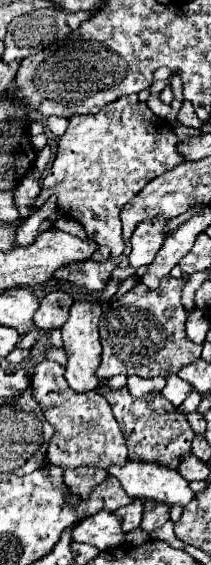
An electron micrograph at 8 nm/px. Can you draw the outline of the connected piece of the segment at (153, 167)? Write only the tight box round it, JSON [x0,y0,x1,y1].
[31,94,183,258]

